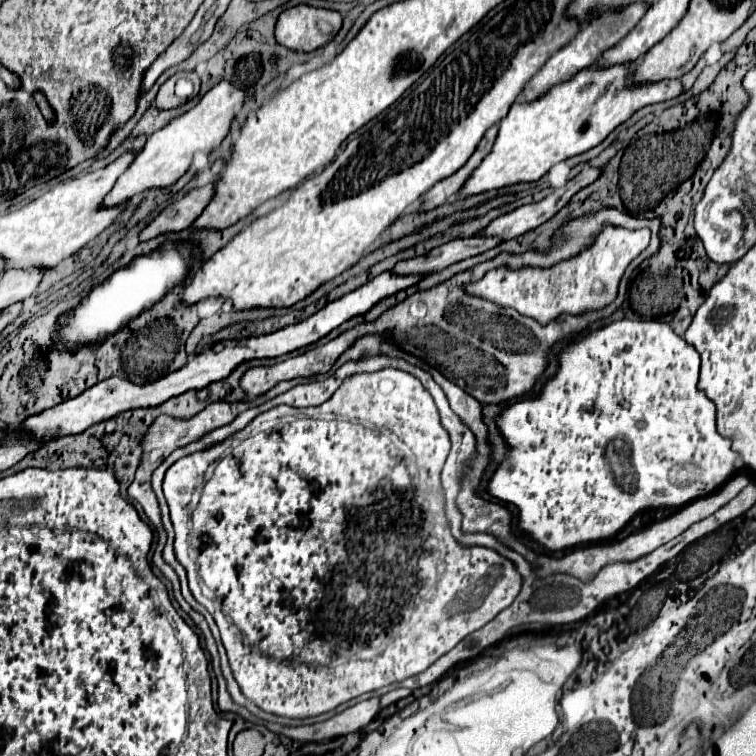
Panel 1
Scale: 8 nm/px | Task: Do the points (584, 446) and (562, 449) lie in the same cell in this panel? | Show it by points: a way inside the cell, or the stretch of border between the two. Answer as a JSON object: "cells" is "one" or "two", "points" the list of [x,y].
{"cells":"one","points":[[572,444]]}

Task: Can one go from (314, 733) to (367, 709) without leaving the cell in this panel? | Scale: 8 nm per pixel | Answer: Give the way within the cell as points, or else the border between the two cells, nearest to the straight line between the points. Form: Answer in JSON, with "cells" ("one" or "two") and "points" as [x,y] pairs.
{"cells":"one","points":[[341,727]]}

